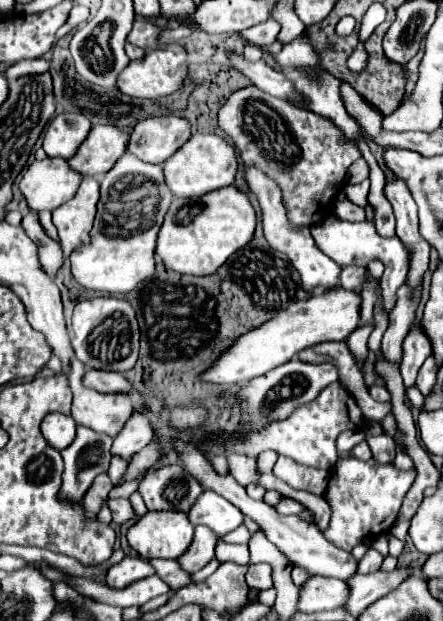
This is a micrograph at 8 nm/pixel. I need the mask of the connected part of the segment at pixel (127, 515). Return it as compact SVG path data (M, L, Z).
M116 498L116 500L110 500L110 502L108 502L108 508L110 508L112 518L114 518L116 524L124 524L126 520L130 520L130 518L134 516L128 498Z

